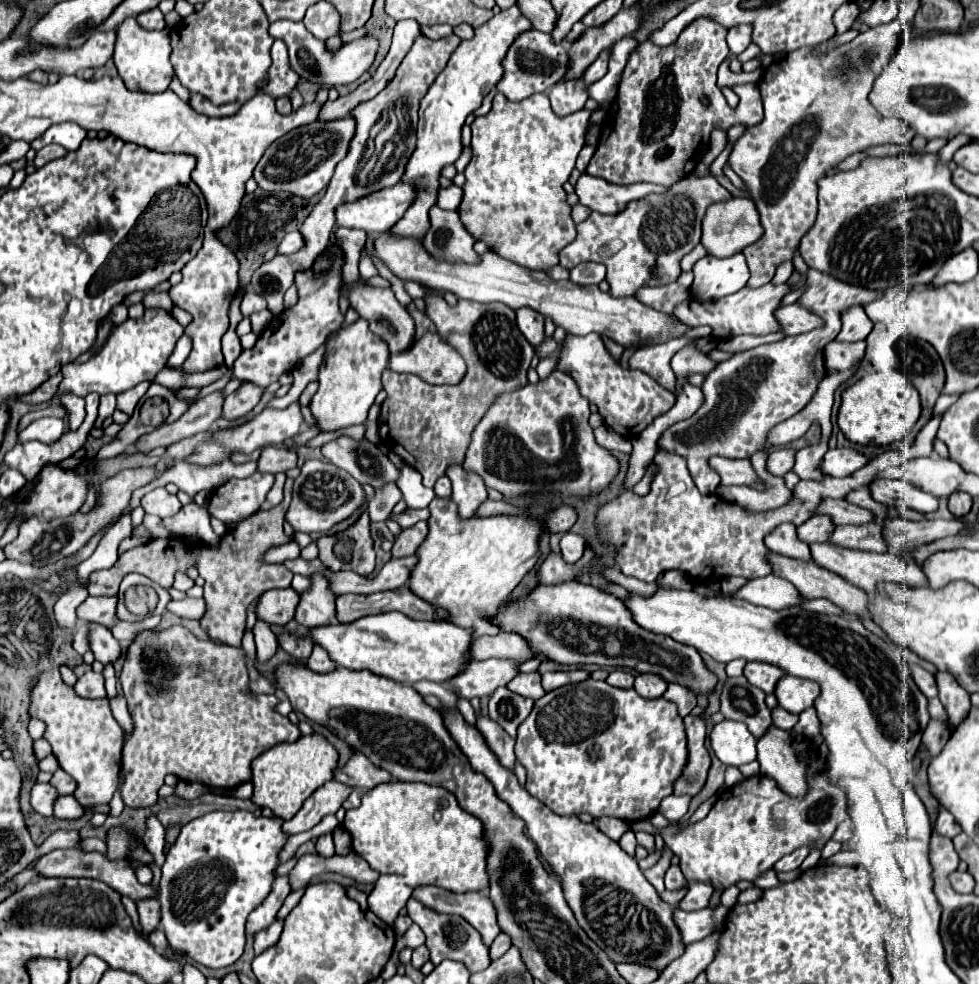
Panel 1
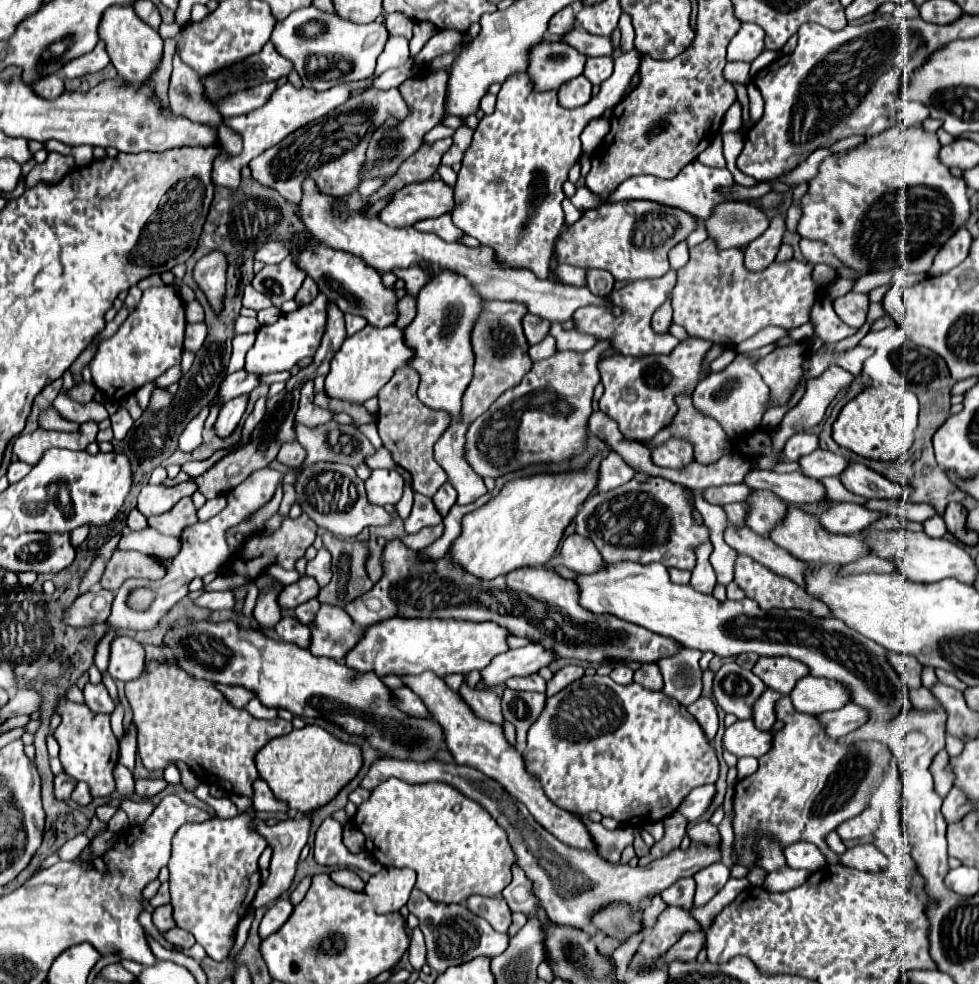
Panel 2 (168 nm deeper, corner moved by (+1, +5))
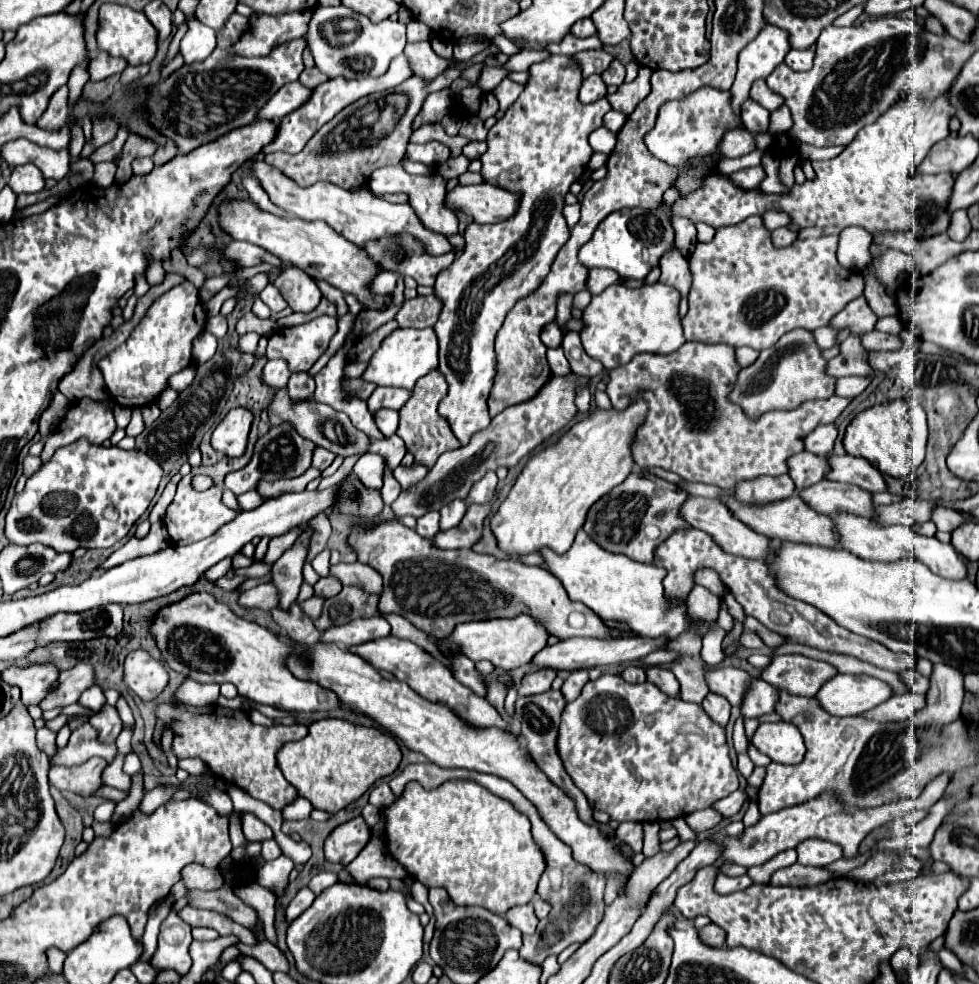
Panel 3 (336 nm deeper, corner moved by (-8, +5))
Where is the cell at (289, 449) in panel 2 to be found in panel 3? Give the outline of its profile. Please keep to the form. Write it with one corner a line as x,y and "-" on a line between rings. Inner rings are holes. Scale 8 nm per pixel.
318,447
318,449
314,451
314,457
312,457
312,467
316,467
316,469
324,471
326,467
330,467
330,465
332,465
334,457
336,457
334,453
330,453
330,451
326,451
326,449

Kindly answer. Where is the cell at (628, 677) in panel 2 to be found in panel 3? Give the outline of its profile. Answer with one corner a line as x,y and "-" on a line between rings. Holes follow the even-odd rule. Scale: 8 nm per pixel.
628,665
622,673
624,681
628,683
644,683
646,681
646,673
644,673
644,667
642,665

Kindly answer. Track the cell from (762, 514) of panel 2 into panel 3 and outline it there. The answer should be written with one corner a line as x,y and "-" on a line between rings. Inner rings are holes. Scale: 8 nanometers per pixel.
788,475
746,479
738,481
734,487
734,495
742,503
772,503
774,499
788,499
792,493
794,485

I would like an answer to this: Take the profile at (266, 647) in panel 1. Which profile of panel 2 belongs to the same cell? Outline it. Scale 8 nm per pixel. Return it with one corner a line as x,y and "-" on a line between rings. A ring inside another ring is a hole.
277,585
273,591
267,591
257,599
253,615
255,615
255,621
259,623
261,629
275,627
275,623
281,619
281,609
277,605
277,595
281,589
283,589
283,585

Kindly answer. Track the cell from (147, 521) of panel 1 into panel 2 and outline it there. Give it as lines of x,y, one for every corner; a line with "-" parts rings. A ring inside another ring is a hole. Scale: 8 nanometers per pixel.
181,499
171,511
149,517
149,527
157,529
161,535
173,537
179,537
181,529
193,523
197,523
197,515
191,499

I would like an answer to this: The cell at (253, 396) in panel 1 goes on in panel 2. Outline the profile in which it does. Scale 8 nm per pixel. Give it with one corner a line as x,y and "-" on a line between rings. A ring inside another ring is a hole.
239,395
239,397
227,401
227,403
221,407
219,417
217,417
217,423
215,423
215,433
217,433
219,437
231,435
231,431
237,427
237,423
241,421
241,417
243,417
243,413
245,413
247,401
249,401
249,395

